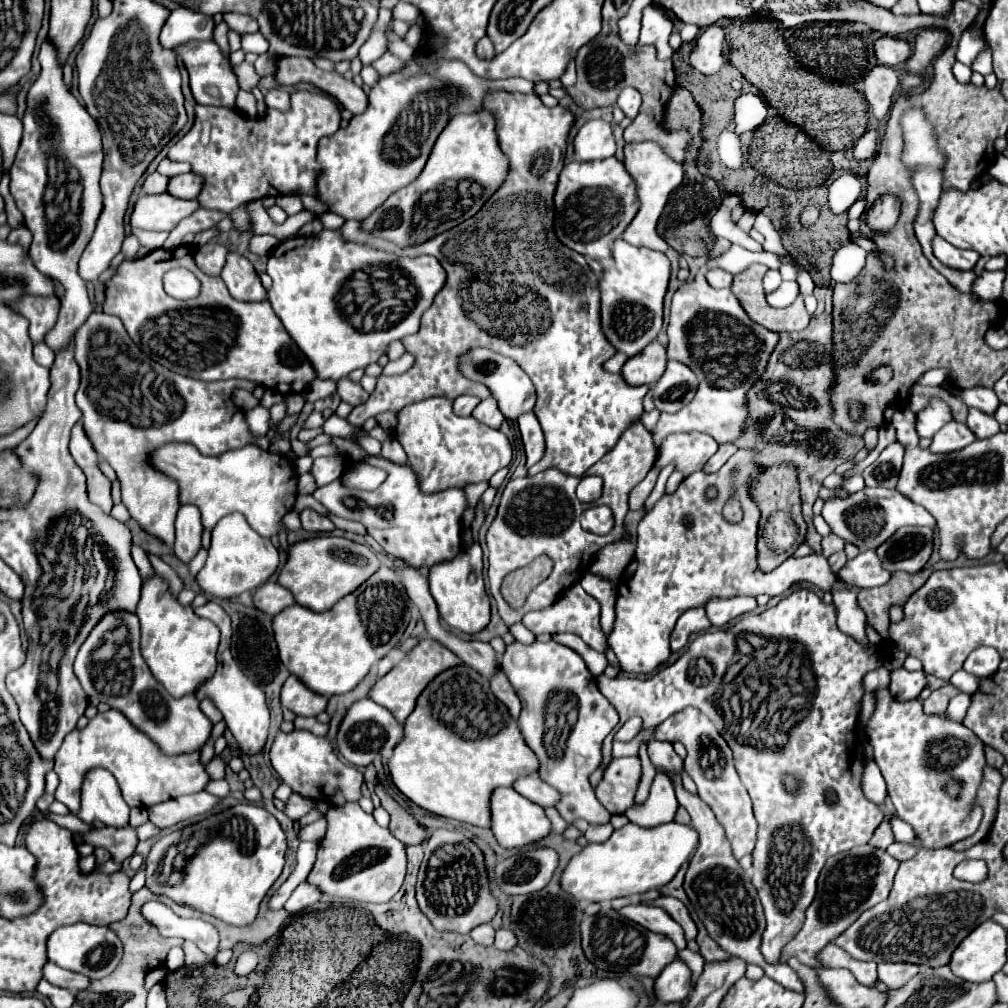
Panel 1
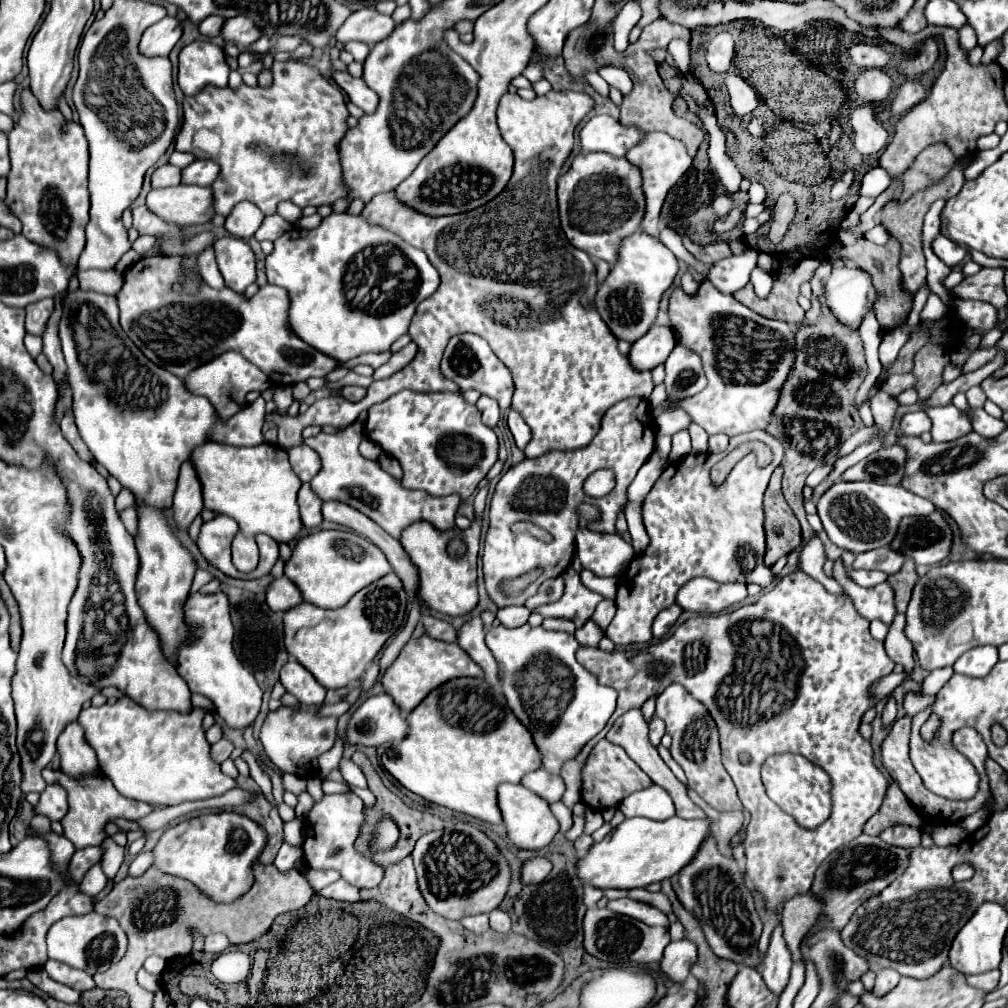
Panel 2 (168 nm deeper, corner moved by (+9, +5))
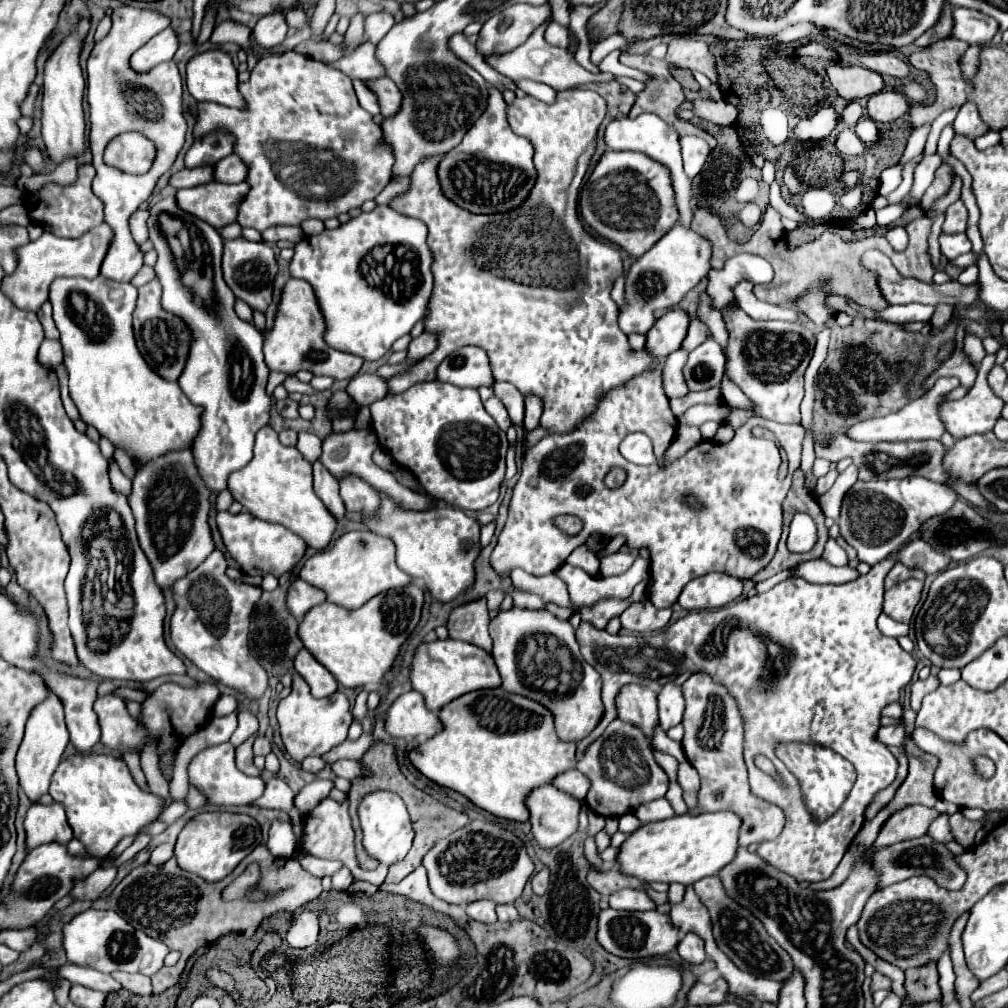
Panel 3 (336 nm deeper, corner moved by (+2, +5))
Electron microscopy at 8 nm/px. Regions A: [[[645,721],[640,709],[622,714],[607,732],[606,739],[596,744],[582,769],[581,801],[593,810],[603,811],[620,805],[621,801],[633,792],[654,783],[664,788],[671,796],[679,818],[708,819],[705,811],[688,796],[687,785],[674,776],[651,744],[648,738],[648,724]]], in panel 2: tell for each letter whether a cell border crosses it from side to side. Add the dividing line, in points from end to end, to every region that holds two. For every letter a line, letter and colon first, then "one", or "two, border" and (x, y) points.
A: two, border (605, 739), (618, 745), (652, 782)

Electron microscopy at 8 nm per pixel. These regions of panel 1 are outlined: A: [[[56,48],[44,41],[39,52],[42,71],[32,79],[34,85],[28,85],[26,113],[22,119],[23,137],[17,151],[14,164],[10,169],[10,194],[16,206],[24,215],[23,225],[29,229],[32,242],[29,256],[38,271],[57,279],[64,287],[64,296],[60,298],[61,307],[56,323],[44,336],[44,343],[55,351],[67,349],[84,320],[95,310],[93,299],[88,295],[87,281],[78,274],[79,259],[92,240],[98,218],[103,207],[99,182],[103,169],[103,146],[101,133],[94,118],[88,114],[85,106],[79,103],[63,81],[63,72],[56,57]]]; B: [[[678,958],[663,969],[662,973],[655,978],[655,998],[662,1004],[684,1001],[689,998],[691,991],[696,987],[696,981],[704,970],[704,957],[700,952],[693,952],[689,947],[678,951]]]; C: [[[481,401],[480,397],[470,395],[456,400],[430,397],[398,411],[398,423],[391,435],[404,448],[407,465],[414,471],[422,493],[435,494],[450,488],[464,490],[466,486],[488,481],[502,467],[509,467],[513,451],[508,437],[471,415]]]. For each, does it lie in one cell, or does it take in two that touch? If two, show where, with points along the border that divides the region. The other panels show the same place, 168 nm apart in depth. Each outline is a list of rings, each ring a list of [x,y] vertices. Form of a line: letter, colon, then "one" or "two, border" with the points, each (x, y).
A: one
B: two, border (678, 958), (691, 971), (692, 990)
C: two, border (453, 400), (452, 407), (457, 413), (470, 415)

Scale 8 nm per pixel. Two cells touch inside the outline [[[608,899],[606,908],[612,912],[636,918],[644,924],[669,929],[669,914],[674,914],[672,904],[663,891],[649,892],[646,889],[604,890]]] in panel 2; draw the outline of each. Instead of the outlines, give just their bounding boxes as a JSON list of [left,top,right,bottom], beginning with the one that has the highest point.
[[604,888,674,916],[606,898,669,929]]

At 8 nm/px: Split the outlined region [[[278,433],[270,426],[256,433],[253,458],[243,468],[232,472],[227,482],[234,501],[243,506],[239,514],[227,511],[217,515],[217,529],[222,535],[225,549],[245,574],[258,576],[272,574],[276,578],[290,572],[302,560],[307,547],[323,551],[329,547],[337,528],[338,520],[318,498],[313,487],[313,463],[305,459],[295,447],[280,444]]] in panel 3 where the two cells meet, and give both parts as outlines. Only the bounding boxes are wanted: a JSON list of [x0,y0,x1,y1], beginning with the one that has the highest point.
[[227,426,338,551],[217,509,307,578]]

